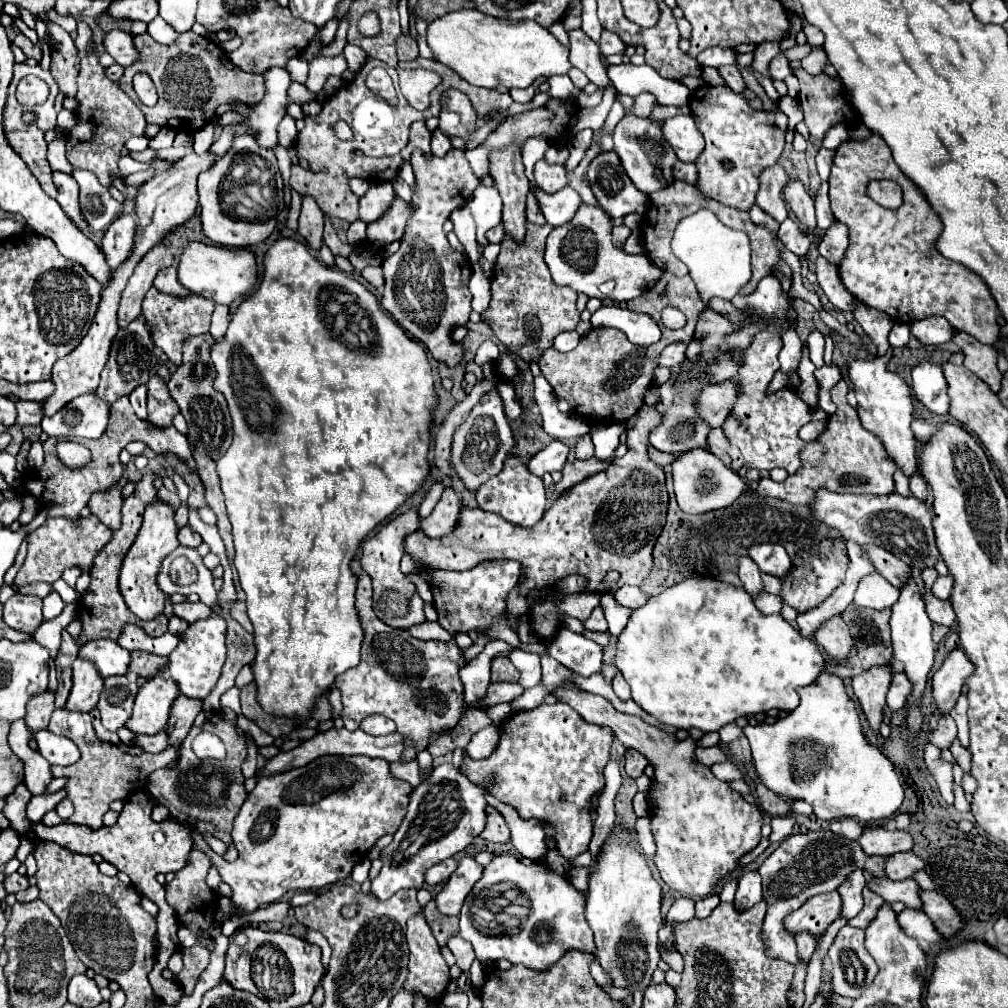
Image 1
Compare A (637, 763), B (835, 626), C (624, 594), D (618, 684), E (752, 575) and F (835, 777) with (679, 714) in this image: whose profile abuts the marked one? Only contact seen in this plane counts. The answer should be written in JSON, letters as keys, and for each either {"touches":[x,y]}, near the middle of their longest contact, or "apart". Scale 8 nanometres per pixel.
{"A":"apart","B":{"touches":[817,645]},"C":{"touches":[641,605]},"D":{"touches":[626,682]},"E":{"touches":[747,591]},"F":{"touches":[802,687]}}

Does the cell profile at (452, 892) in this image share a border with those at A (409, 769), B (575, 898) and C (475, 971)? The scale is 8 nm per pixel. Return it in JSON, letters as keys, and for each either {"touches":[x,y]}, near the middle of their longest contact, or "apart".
{"A":"apart","B":{"touches":[469,890]},"C":"apart"}

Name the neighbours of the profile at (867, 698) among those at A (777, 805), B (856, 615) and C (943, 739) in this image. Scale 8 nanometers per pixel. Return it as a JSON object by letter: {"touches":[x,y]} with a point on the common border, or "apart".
{"A":"apart","B":{"touches":[878,666]},"C":"apart"}

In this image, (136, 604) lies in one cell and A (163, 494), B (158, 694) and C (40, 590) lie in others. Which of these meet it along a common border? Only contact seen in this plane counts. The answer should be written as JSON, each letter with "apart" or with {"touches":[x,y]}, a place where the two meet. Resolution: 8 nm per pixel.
{"A":{"touches":[165,503]},"B":"apart","C":"apart"}

